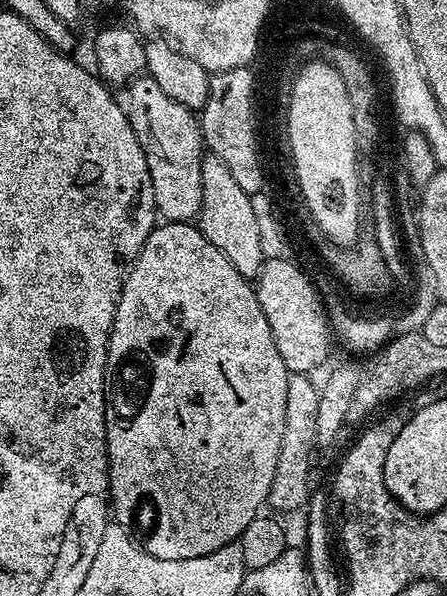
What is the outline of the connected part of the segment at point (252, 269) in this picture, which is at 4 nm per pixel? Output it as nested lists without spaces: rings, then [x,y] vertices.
[[[212,154],[206,155],[201,161],[203,174],[203,198],[201,199],[201,212],[195,224],[201,233],[243,274],[246,278],[256,278],[261,272],[261,265],[267,257],[263,254],[263,246],[259,242],[259,225],[255,222],[255,206],[253,197],[245,192],[235,182],[231,170],[219,162]]]

